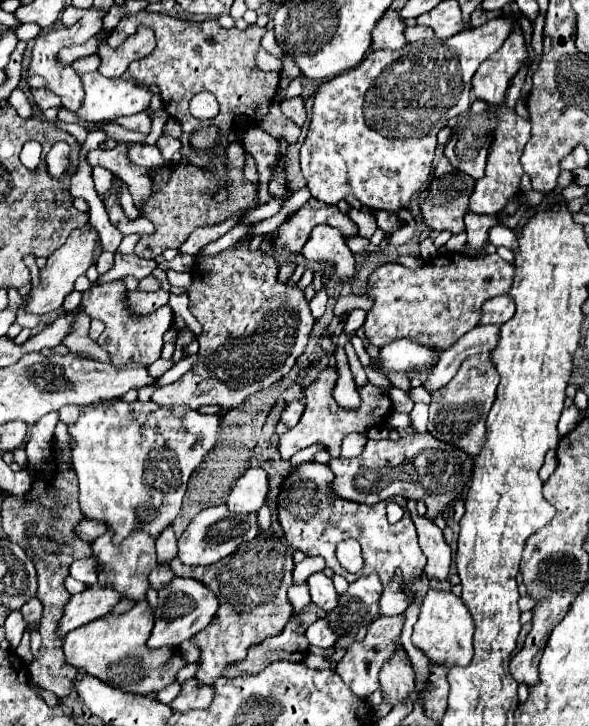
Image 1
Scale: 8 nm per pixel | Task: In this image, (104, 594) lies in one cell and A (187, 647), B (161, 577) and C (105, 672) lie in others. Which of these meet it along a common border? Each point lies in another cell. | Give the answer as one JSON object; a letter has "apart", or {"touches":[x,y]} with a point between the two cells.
{"A":"apart","B":"apart","C":{"touches":[86,624]}}

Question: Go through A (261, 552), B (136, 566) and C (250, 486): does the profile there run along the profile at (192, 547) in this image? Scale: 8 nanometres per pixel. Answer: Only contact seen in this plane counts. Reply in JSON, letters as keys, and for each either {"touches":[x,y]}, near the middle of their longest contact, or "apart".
{"A":{"touches":[218,560]},"B":"apart","C":{"touches":[238,513]}}

